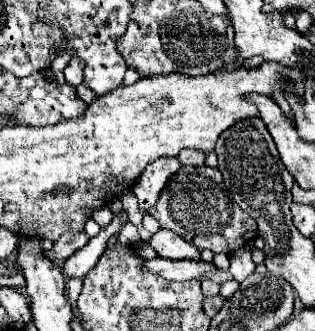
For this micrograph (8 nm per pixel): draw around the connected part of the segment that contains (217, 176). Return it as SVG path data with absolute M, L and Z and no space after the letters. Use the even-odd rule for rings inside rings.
M182 166L164 186L158 204L150 210L150 216L154 216L162 228L176 232L186 242L196 244L200 250L210 248L212 252L222 254L232 254L234 250L242 248L258 232L256 220L252 220L232 202L220 170L210 166Z

